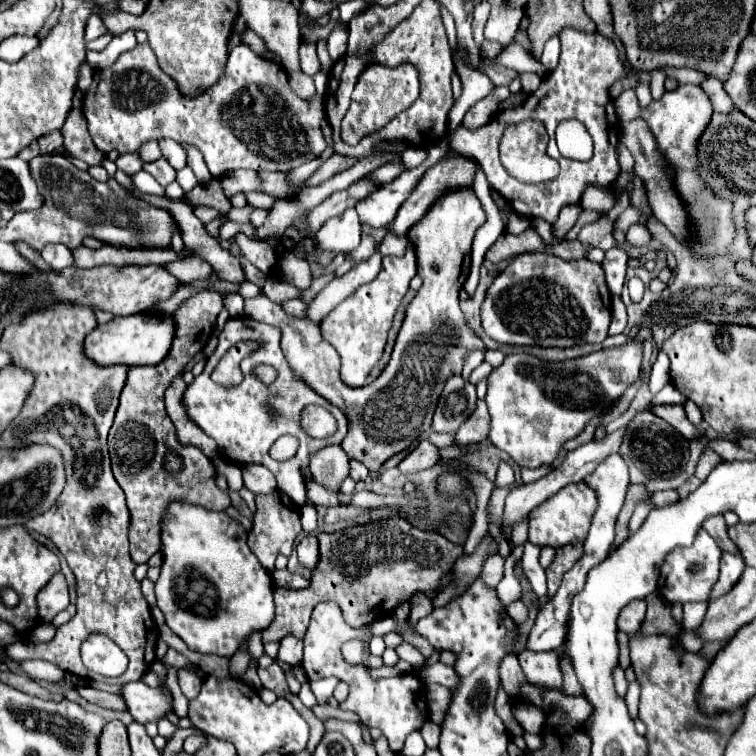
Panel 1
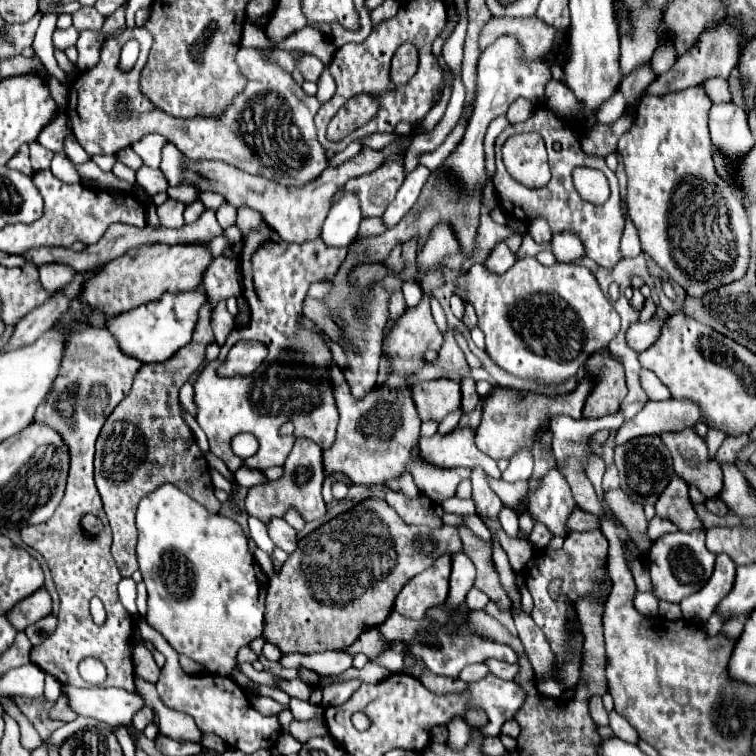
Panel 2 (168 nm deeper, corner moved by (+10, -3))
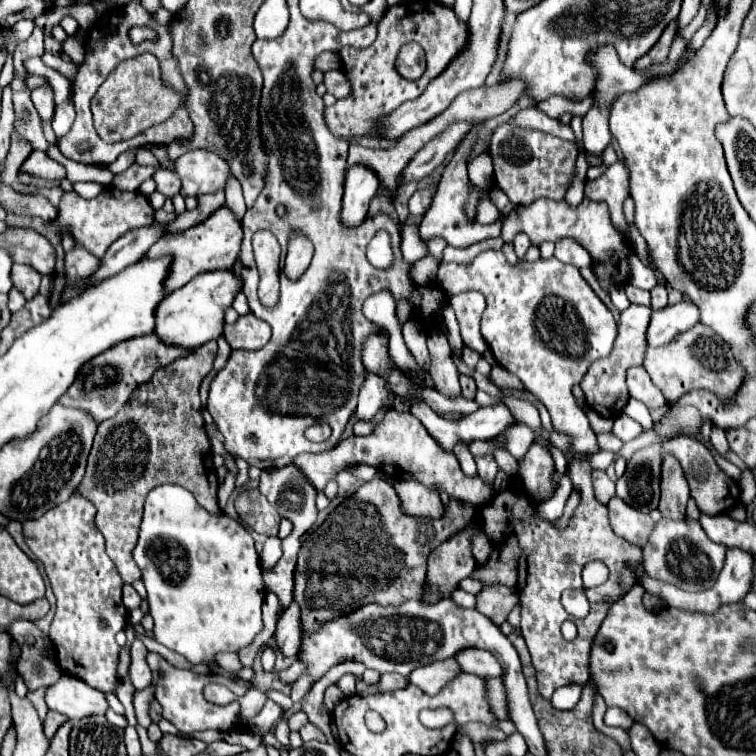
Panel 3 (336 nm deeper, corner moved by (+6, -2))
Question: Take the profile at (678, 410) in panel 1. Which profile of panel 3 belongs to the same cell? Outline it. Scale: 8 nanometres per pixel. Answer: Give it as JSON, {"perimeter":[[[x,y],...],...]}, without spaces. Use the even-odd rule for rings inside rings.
{"perimeter":[[[678,435],[678,437],[664,441],[664,451],[674,455],[680,461],[682,471],[690,485],[690,497],[696,501],[696,505],[702,513],[718,515],[718,513],[724,513],[724,511],[732,509],[734,505],[738,505],[738,497],[740,497],[738,483],[718,467],[712,453],[700,441],[696,441],[694,437],[688,437],[688,435]]]}

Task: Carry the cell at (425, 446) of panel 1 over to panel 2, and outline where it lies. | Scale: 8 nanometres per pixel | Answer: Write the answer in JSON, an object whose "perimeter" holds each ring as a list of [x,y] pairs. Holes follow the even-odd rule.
{"perimeter":[[[456,428],[448,434],[434,434],[430,438],[420,438],[420,452],[432,464],[442,468],[474,468],[480,466],[490,478],[500,480],[502,472],[498,470],[496,462],[482,454],[474,444],[474,430],[472,428]]]}

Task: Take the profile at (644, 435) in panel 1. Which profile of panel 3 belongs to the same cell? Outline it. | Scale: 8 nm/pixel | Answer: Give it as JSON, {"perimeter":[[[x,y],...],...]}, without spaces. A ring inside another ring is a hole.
{"perimeter":[[[652,443],[636,451],[626,465],[624,475],[616,481],[616,495],[642,513],[658,507],[662,477],[662,445]]]}

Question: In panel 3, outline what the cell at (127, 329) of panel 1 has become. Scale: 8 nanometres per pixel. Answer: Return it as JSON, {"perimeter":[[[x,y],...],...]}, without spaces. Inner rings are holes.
{"perimeter":[[[210,271],[194,277],[184,287],[162,299],[162,305],[156,307],[156,327],[154,333],[162,343],[170,343],[176,347],[196,349],[206,341],[218,339],[222,335],[224,325],[224,309],[232,305],[234,295],[240,291],[240,283],[230,271]]]}

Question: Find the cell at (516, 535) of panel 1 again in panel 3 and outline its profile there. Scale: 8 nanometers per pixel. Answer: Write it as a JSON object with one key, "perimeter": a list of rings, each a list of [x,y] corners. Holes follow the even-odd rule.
{"perimeter":[[[630,305],[626,311],[622,311],[620,317],[620,325],[618,325],[618,337],[614,341],[614,349],[608,357],[598,359],[596,363],[590,365],[590,369],[586,371],[584,379],[582,379],[582,387],[584,387],[584,395],[586,395],[586,403],[592,411],[596,411],[602,417],[608,419],[616,419],[624,405],[628,403],[630,395],[628,395],[628,387],[626,387],[626,371],[632,365],[642,365],[644,361],[644,353],[646,353],[646,329],[648,329],[648,321],[650,321],[650,307],[642,307],[642,305]]]}

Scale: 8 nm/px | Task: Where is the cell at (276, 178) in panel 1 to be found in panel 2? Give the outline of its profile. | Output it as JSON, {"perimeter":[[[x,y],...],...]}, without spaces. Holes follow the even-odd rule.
{"perimeter":[[[394,142],[384,150],[372,150],[372,148],[364,148],[358,156],[342,162],[336,168],[328,168],[326,172],[322,172],[322,176],[318,180],[314,180],[312,184],[306,184],[304,188],[286,188],[280,184],[274,184],[274,180],[266,180],[262,176],[250,176],[226,162],[220,160],[190,160],[184,158],[184,176],[180,180],[180,184],[192,184],[194,188],[202,190],[202,192],[218,192],[220,196],[226,198],[226,202],[230,202],[232,206],[242,206],[248,204],[250,208],[258,210],[264,218],[264,222],[268,226],[272,226],[282,240],[286,242],[308,242],[320,236],[324,218],[328,216],[328,210],[332,208],[332,200],[334,196],[344,188],[344,184],[350,178],[358,178],[362,174],[374,172],[378,170],[384,160],[390,154],[402,154],[406,148],[402,146],[402,142]]]}

